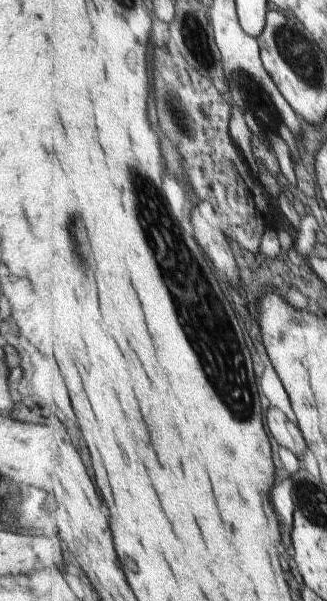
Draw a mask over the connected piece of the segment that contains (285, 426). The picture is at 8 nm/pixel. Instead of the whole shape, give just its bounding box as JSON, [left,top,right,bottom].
[268,407,306,460]

